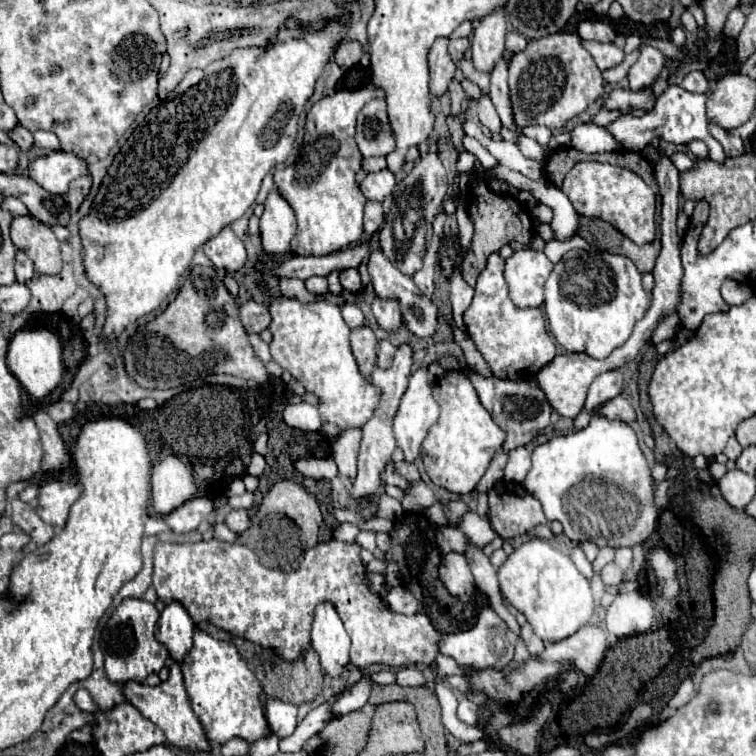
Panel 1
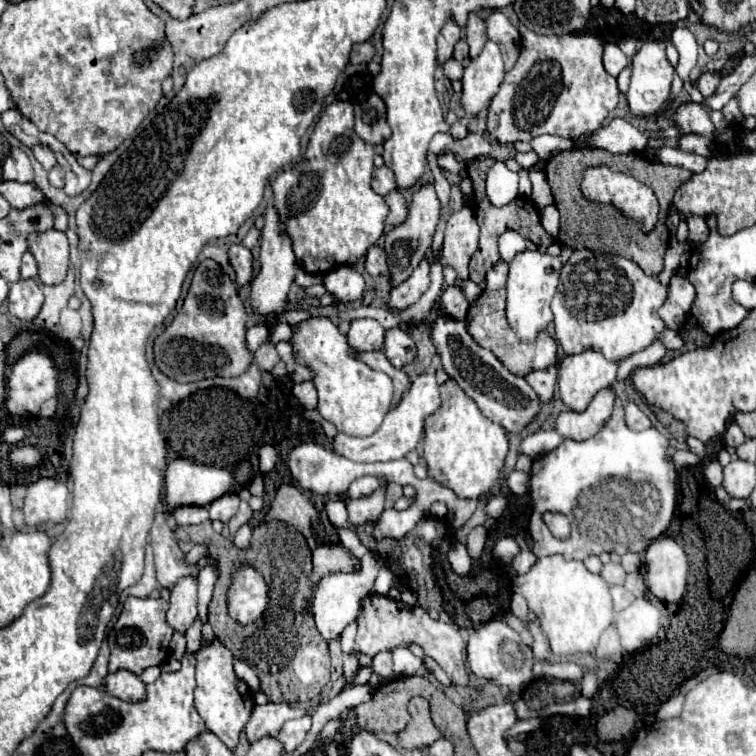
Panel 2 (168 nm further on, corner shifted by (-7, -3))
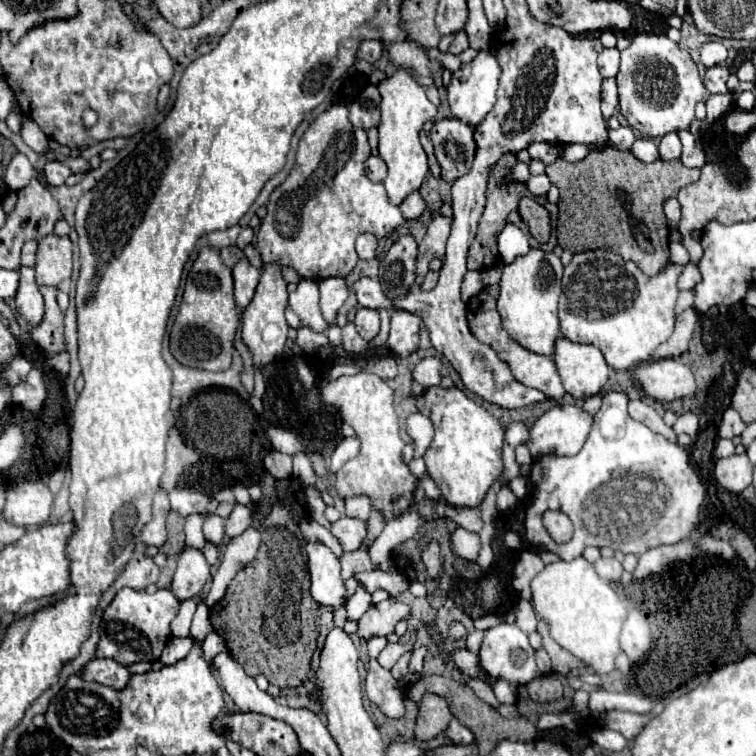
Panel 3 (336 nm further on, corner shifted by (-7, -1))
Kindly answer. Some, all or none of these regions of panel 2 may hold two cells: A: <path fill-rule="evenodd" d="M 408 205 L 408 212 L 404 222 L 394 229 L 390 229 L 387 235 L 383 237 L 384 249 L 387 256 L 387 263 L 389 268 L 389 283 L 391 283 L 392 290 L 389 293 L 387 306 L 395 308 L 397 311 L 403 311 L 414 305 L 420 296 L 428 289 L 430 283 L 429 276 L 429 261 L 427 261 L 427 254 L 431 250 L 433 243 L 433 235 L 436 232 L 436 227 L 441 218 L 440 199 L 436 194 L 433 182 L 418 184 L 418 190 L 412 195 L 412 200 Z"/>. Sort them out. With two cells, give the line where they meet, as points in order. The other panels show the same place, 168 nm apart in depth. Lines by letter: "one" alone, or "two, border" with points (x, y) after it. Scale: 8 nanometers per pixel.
A: two, border (426, 258), (403, 281), (392, 287)

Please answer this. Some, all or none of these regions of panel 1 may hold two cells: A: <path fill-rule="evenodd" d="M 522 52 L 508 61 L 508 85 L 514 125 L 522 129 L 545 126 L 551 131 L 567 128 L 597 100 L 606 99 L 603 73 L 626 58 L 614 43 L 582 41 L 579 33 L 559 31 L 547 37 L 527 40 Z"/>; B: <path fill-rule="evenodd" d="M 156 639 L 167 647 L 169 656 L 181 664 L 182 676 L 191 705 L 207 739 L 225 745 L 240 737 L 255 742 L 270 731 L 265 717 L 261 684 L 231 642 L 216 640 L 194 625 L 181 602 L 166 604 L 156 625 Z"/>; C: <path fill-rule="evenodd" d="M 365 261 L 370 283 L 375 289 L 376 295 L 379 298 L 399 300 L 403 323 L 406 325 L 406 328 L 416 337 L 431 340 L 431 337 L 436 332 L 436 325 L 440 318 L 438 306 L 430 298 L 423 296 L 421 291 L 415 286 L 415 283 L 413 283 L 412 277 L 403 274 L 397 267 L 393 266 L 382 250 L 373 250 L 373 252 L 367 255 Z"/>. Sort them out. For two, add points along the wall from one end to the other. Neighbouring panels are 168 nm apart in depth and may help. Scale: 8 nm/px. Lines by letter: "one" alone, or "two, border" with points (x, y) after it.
A: two, border (582, 41), (584, 48), (602, 73)
B: two, border (194, 625), (192, 645), (181, 658), (180, 663)
C: one

